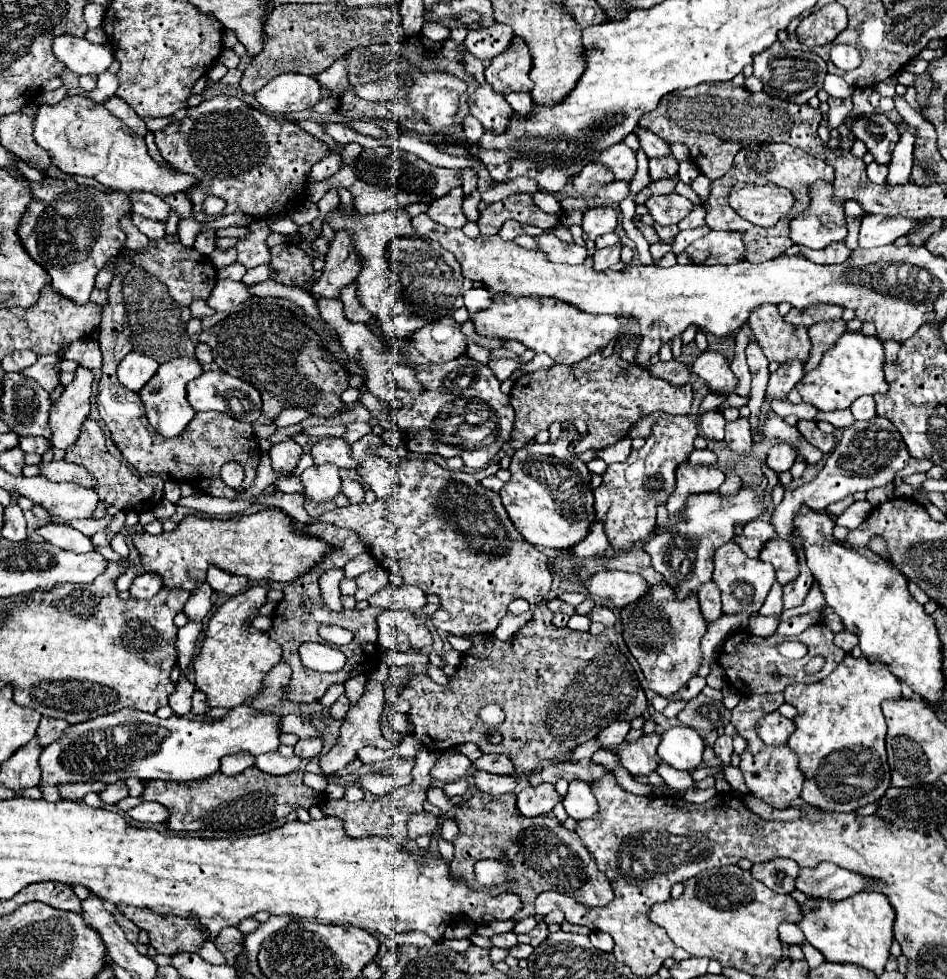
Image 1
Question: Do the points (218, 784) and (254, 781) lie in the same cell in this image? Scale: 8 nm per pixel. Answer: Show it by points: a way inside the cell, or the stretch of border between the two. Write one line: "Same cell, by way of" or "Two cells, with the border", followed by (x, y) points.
Same cell, by way of (217, 785)

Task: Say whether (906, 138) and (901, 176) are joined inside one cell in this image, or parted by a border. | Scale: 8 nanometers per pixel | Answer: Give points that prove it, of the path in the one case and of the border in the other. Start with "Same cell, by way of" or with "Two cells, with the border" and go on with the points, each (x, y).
Same cell, by way of (899, 174)

